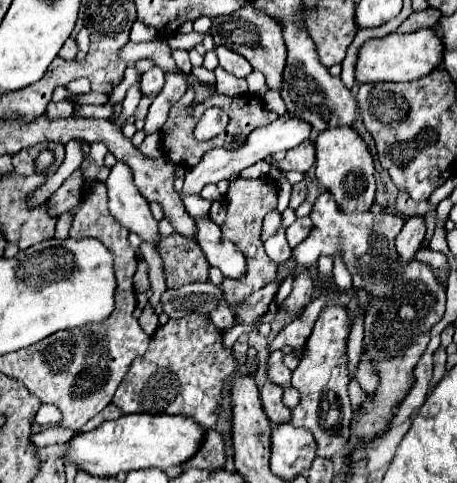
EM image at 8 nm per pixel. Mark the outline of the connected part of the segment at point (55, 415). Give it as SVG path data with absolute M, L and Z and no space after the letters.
M42 404L42 408L36 414L38 424L56 424L56 422L60 422L60 418L62 418L60 410L56 406L50 406L50 404Z

